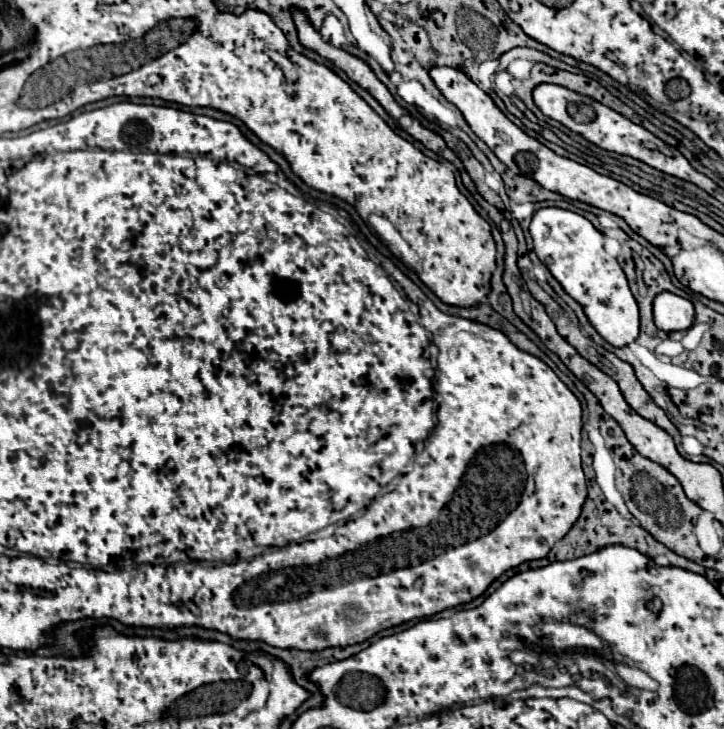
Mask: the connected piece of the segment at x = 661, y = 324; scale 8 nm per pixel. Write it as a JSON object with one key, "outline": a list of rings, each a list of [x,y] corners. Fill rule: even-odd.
{"outline":[[[659,293],[653,301],[655,325],[661,331],[685,331],[695,323],[695,307],[689,299],[673,293]]]}

